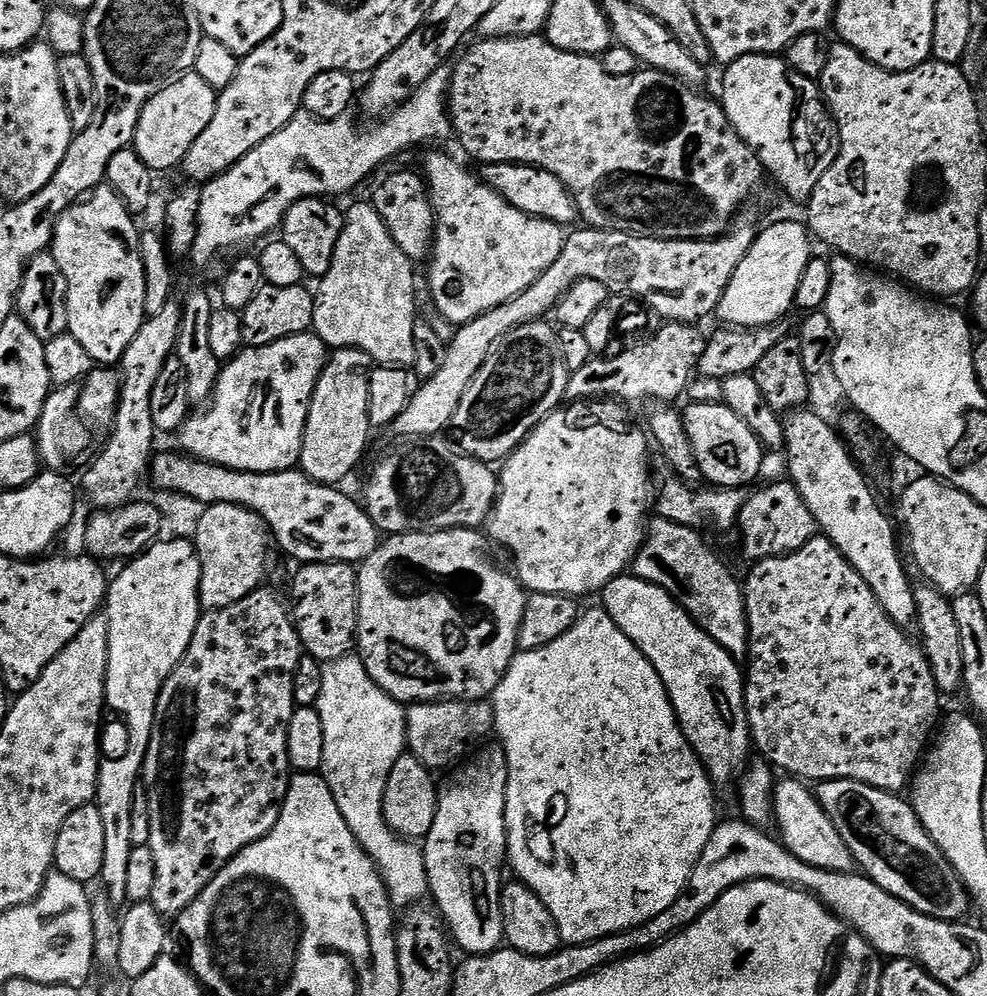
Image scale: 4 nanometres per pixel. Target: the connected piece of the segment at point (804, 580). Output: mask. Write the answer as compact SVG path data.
M822 534L813 536L810 542L806 542L806 546L785 556L757 560L751 568L752 573L749 574L748 581L745 579L742 584L748 619L744 705L755 751L760 751L757 753L767 760L773 769L781 773L784 771L789 777L799 778L805 782L857 780L883 792L903 793L903 788L905 791L909 787L942 716L942 711L940 712L942 694L934 682L934 674L930 670L930 662L924 657L923 647L913 637L912 641L908 637L909 633L898 627L890 618L890 614L886 614L886 610L882 610L882 602L874 598L874 590L866 586L862 574L858 574L858 570L854 570L854 566L850 566L845 556Z

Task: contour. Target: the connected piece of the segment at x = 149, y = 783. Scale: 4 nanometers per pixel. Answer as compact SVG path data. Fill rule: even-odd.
M261 586L246 598L242 598L242 602L234 602L234 606L204 612L194 630L194 638L190 638L186 654L166 678L156 703L156 721L152 727L152 737L142 773L142 784L148 790L150 802L150 842L147 847L154 854L156 866L150 902L160 911L161 916L165 918L179 916L186 910L186 906L194 902L194 898L198 898L198 894L202 894L202 890L206 890L206 886L210 886L210 882L216 877L218 870L226 866L226 862L230 862L246 846L258 842L263 836L270 834L270 830L274 830L288 793L290 773L293 771L286 750L286 730L290 730L290 718L296 709L294 670L298 670L301 655L300 636L296 633L296 625L285 597L283 600L278 593L271 592L268 586Z

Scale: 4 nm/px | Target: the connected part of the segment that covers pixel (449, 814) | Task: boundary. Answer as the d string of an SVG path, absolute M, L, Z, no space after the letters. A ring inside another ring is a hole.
M481 747L475 755L465 759L451 773L453 776L445 784L442 784L436 801L434 826L430 826L430 834L422 841L424 869L428 875L428 890L431 899L436 899L435 907L438 909L455 947L457 949L460 947L468 956L481 955L480 944L495 945L497 943L497 941L495 942L496 936L498 940L498 934L504 931L502 906L500 905L502 887L500 867L505 867L508 855L508 827L504 821L506 790L508 789L508 763L503 747L488 747Z

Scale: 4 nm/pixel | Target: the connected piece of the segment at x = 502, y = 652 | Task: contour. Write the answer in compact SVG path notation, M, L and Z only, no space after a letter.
M442 528L434 532L402 532L392 534L381 543L374 554L367 556L359 565L356 585L360 591L360 605L356 619L356 644L358 655L366 666L370 678L386 694L399 700L405 706L430 704L437 700L483 700L496 691L498 682L506 674L512 659L516 657L518 632L526 610L529 593L511 571L503 572L492 561L488 553L490 540L483 531L474 528Z

